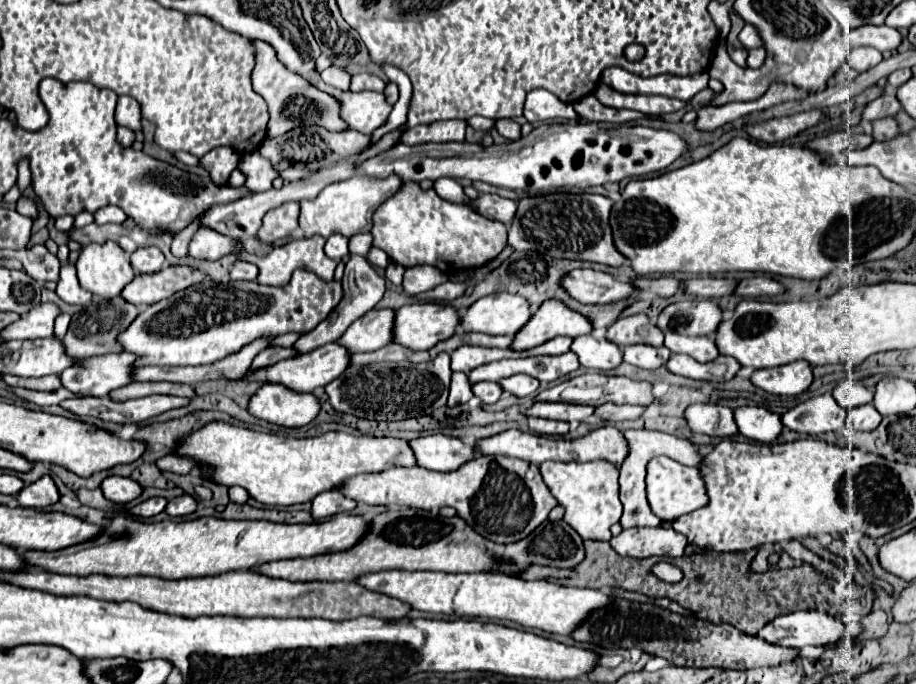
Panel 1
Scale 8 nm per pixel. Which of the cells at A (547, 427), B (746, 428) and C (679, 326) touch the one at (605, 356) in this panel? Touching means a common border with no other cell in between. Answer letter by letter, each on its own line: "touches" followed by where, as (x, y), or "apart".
A: apart
B: apart
C: apart

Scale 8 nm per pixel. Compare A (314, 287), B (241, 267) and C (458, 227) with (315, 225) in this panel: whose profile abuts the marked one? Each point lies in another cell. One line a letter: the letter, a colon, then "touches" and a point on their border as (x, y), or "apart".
A: apart
B: apart
C: touches (381, 203)

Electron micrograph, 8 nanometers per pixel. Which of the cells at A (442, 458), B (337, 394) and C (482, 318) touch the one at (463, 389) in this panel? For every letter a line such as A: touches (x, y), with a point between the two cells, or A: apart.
A: apart
B: touches (448, 388)
C: apart

